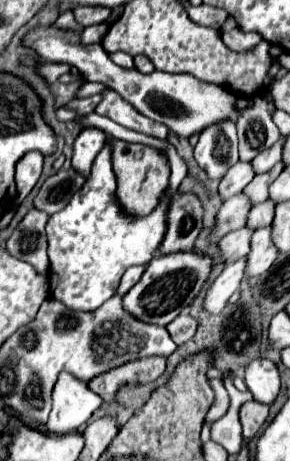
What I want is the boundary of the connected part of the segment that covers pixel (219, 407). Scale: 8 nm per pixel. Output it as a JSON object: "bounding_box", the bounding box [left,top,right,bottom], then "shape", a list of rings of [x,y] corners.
{"bounding_box":[206,379,228,423],"shape":[[[212,379],[210,385],[212,385],[214,393],[216,393],[216,399],[214,399],[214,405],[210,407],[210,411],[206,415],[206,421],[208,423],[214,423],[216,419],[220,419],[228,411],[228,393],[224,389],[224,383],[218,381],[218,379]]]}

